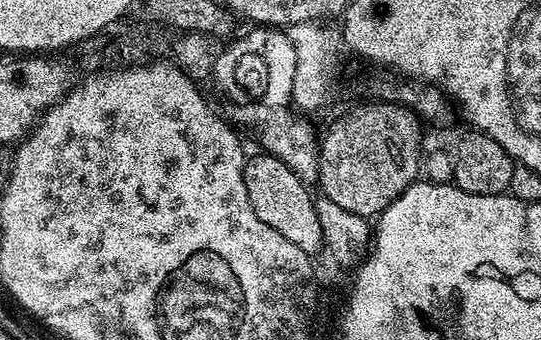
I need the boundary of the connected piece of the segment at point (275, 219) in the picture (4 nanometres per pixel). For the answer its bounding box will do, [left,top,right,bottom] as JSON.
[244,152,323,256]

